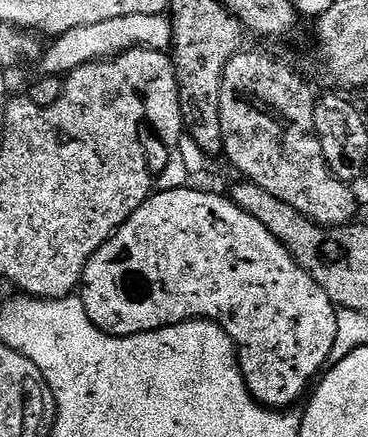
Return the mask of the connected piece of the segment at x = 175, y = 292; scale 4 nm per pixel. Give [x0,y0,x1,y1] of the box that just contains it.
[79,198,334,409]

